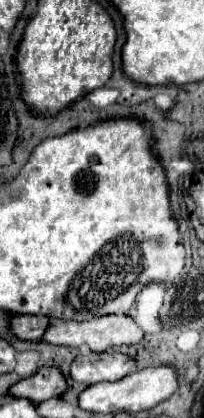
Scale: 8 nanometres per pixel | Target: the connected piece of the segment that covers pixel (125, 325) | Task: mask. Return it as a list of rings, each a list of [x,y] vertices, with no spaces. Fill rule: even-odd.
[[[106,315],[106,317],[96,317],[90,321],[60,321],[52,319],[50,327],[46,329],[46,335],[42,337],[44,343],[52,345],[66,345],[66,347],[82,347],[86,345],[94,353],[104,353],[110,347],[120,347],[120,345],[134,345],[144,337],[144,331],[134,323],[132,317],[128,315]]]

